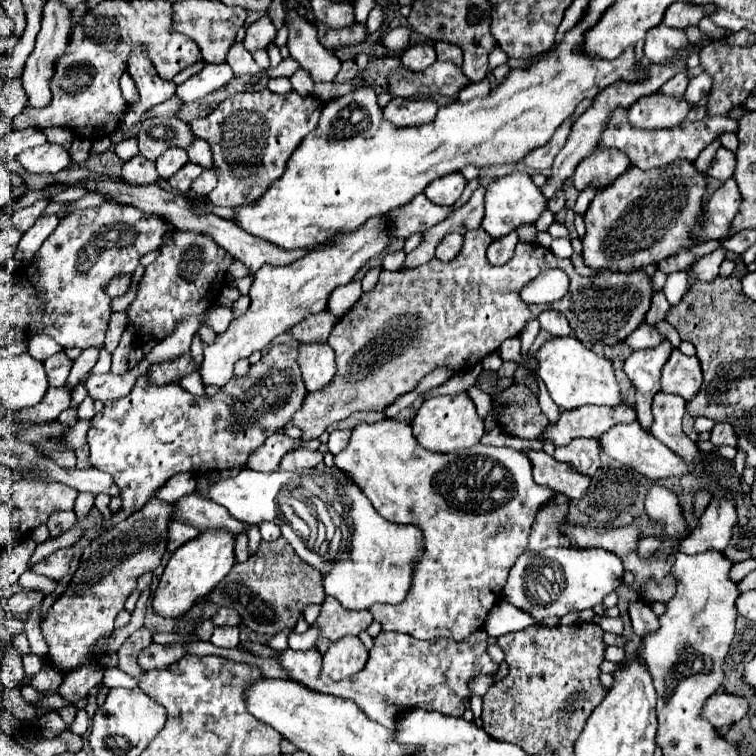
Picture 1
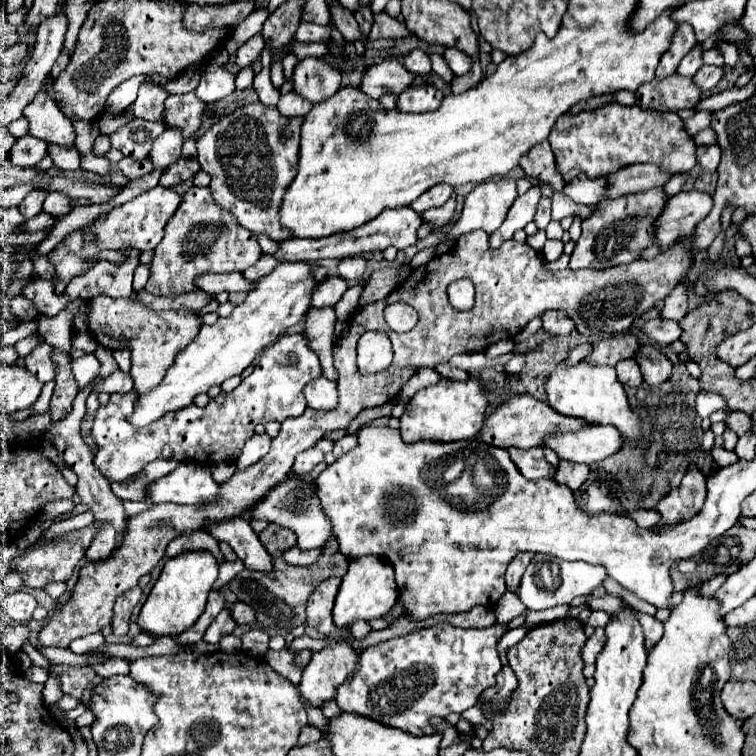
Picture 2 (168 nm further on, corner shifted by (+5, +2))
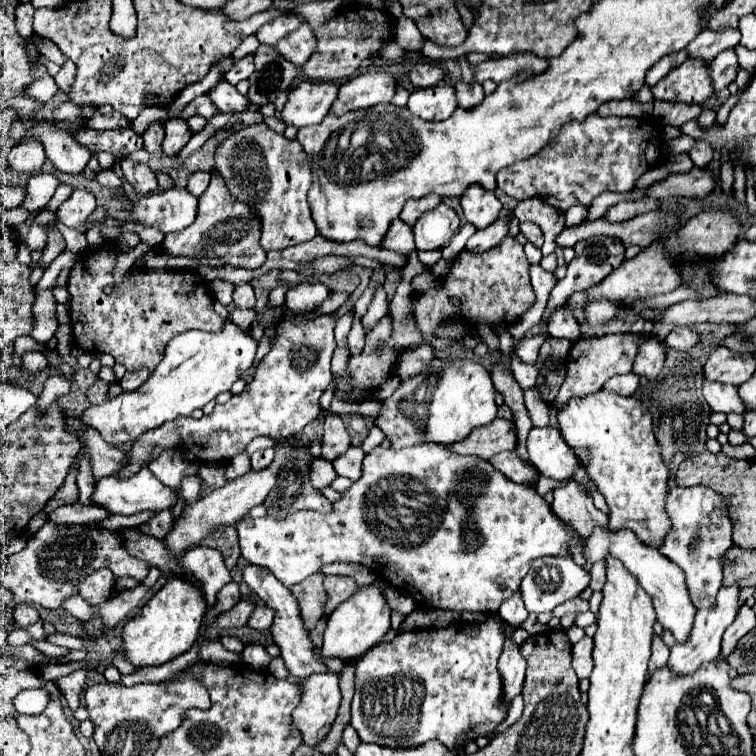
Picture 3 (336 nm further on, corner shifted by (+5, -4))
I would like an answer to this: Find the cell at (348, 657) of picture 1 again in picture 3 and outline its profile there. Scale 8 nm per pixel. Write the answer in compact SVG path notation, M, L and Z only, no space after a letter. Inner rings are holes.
M333 670L299 680L303 686L303 698L293 712L293 722L303 736L303 744L315 746L329 732L341 704L339 680L339 674Z

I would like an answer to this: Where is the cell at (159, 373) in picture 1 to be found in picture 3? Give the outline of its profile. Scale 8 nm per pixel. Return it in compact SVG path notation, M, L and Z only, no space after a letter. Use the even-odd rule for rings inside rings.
M103 246L99 250L83 250L77 258L75 268L71 270L71 278L67 290L71 294L71 322L73 322L73 340L79 348L87 352L105 352L115 358L117 364L123 364L129 372L133 370L155 370L163 358L165 346L169 340L187 330L205 330L215 332L219 324L223 328L225 320L213 310L213 298L207 292L207 284L195 272L177 272L177 270L133 270L131 278L125 278L121 286L113 286L113 294L105 294L105 282L113 282L115 268L115 250Z

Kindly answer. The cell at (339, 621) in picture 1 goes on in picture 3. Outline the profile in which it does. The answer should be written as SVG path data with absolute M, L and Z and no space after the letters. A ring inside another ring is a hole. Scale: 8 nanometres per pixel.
M325 576L323 586L327 592L323 618L327 618L335 610L335 606L339 606L343 600L347 600L353 594L353 590L357 590L355 580L349 576Z

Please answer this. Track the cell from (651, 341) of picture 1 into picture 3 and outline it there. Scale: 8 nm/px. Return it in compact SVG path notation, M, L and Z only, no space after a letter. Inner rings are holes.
M679 328L679 332L673 330L663 340L667 348L675 348L675 350L689 350L697 342L699 342L699 334L695 332L695 328Z

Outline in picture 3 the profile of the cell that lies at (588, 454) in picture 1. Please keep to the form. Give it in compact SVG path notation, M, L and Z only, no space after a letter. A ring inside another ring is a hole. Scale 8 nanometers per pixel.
M575 478L557 488L553 494L553 512L559 518L567 520L581 536L587 536L595 526L607 526L607 516L593 506L591 494Z

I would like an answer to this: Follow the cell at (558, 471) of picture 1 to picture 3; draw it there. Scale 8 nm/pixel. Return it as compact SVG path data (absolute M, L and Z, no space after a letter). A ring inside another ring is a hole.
M501 452L489 460L497 470L501 470L509 480L519 482L519 484L529 484L535 486L539 480L537 468L531 462L525 462L519 454L515 452Z

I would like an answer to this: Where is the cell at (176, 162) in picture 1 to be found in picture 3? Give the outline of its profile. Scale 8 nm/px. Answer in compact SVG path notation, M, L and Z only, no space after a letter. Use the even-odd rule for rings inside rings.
M167 120L165 122L165 138L161 144L161 152L165 156L177 156L179 150L189 142L191 132L185 120Z

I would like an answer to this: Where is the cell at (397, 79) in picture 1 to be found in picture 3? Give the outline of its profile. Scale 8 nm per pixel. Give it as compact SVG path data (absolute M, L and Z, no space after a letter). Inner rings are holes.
M367 72L341 84L337 102L331 106L331 114L345 114L351 110L369 108L381 102L391 102L397 90L397 80L389 72Z

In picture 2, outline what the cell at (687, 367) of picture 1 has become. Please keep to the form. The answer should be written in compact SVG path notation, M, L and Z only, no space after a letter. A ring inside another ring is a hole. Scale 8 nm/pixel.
M641 346L635 360L649 386L659 386L671 376L671 370L673 370L671 360L655 346Z

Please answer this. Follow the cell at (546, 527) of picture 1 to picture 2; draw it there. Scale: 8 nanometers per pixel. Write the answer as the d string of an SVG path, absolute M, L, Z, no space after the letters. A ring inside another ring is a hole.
M521 554L513 560L513 564L509 564L509 568L507 568L507 590L517 592L519 584L521 584L521 576L523 576L527 564L531 562L531 558L533 558L533 554Z

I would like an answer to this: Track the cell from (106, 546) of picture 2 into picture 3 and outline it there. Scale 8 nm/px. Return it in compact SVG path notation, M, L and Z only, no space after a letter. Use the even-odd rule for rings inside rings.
M105 568L95 570L93 574L89 574L89 578L85 578L79 586L79 594L93 606L99 606L101 602L105 602L111 596L111 588L113 588L113 574Z

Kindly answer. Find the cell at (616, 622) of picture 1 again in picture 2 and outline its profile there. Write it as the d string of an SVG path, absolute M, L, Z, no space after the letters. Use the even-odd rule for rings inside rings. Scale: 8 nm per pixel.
M597 628L593 632L593 636L587 638L587 642L583 646L583 662L585 664L595 664L595 658L601 652L603 646L605 646L605 632L603 632L603 628Z

